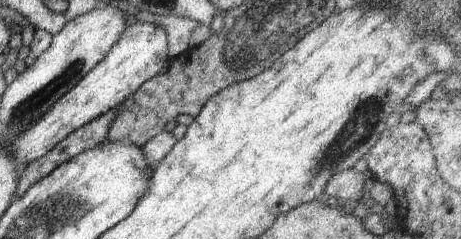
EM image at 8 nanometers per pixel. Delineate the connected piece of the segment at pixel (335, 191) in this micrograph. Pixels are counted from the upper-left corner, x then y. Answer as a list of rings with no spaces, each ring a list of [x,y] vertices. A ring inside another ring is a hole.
[[[354,168],[334,173],[332,179],[324,187],[323,195],[338,199],[340,204],[345,204],[352,208],[357,204],[352,204],[354,199],[361,201],[364,189],[364,172],[361,173]]]

